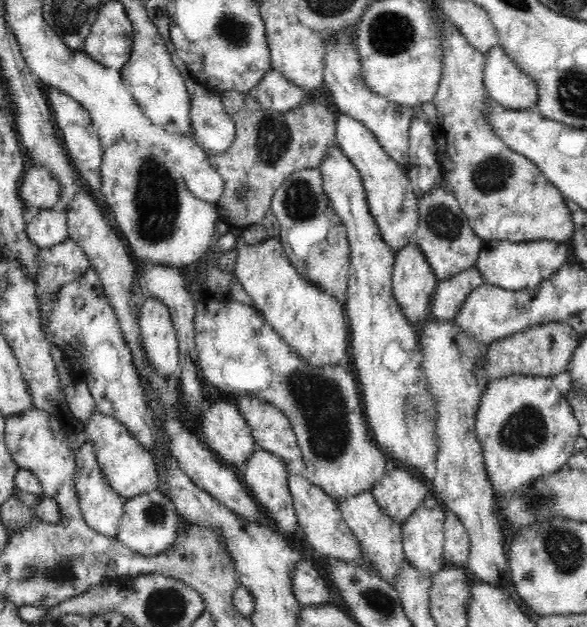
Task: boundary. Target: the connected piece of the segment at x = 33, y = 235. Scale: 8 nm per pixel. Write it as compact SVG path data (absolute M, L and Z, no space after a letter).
M52 208L37 211L31 222L26 225L26 234L39 249L59 245L70 237L67 210Z

